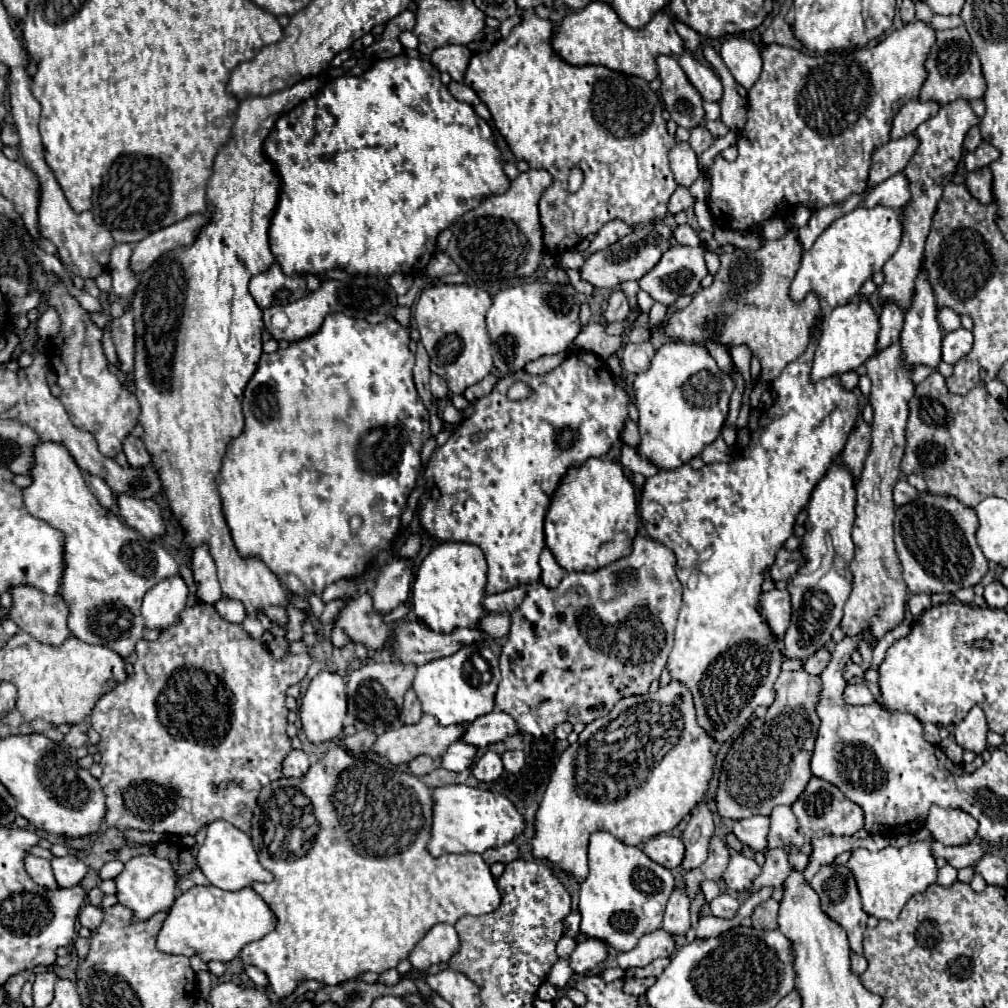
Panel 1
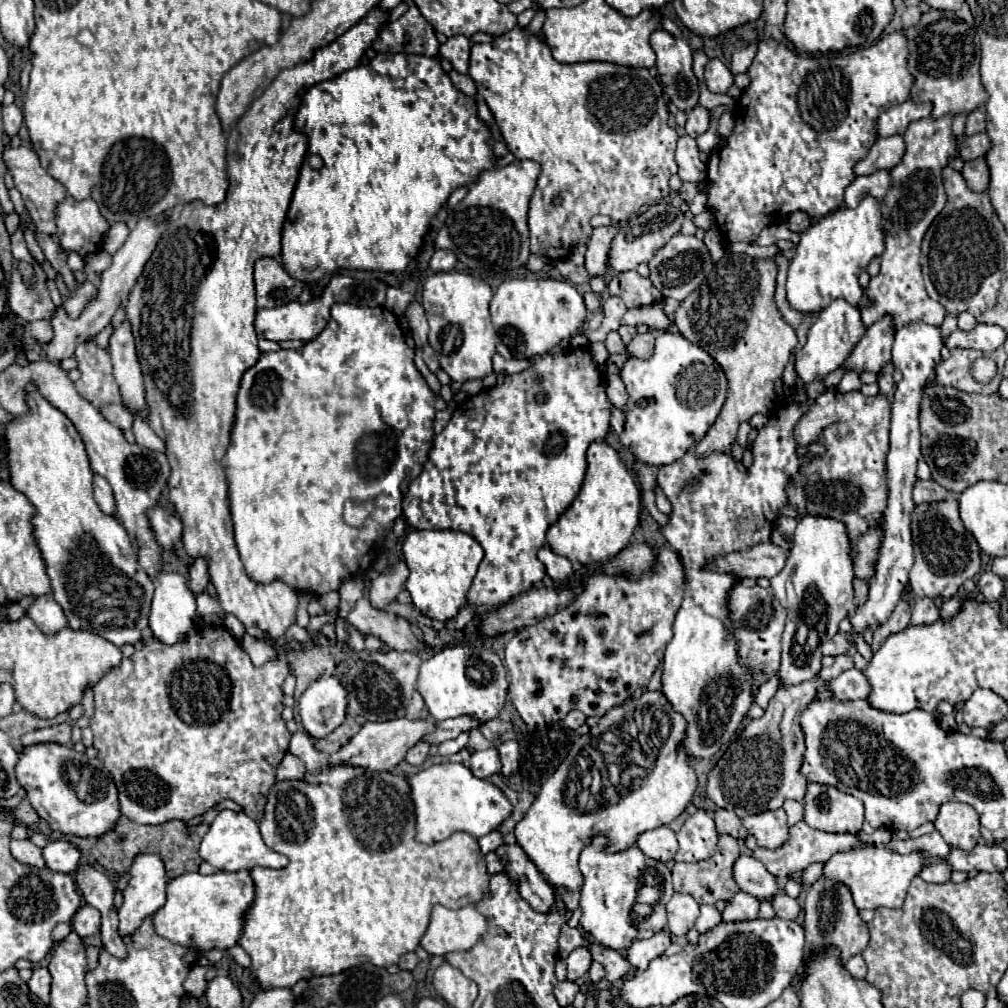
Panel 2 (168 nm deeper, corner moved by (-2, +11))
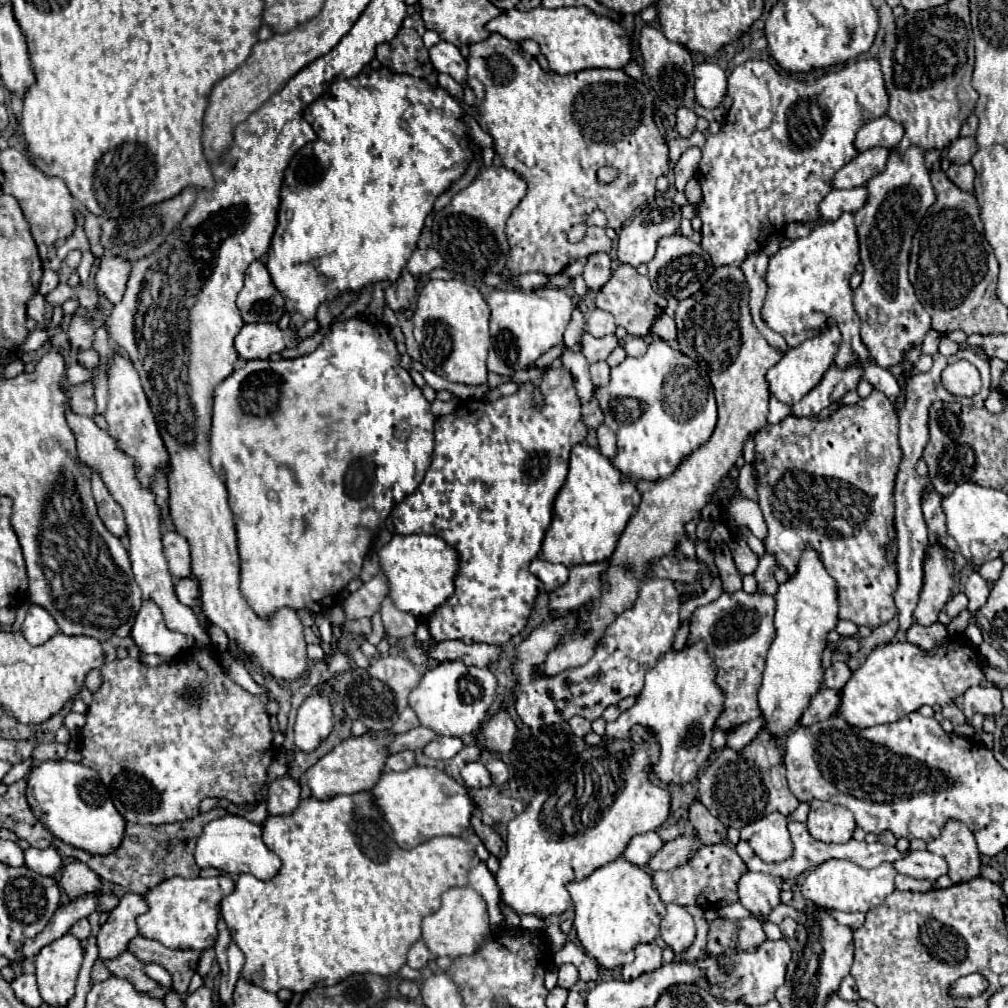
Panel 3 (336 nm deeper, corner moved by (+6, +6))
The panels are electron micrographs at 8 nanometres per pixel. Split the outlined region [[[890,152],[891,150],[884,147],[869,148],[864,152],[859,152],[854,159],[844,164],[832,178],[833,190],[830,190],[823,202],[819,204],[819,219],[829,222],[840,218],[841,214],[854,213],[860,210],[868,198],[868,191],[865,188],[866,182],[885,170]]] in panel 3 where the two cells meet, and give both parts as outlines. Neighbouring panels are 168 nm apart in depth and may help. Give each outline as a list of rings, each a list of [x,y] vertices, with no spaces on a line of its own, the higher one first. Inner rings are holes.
[[[874,147],[859,152],[854,159],[847,162],[834,174],[831,186],[833,189],[849,189],[865,186],[866,182],[885,170],[891,150]]]
[[[865,186],[849,189],[833,189],[819,204],[819,219],[833,221],[841,214],[854,213],[861,209],[868,198]]]

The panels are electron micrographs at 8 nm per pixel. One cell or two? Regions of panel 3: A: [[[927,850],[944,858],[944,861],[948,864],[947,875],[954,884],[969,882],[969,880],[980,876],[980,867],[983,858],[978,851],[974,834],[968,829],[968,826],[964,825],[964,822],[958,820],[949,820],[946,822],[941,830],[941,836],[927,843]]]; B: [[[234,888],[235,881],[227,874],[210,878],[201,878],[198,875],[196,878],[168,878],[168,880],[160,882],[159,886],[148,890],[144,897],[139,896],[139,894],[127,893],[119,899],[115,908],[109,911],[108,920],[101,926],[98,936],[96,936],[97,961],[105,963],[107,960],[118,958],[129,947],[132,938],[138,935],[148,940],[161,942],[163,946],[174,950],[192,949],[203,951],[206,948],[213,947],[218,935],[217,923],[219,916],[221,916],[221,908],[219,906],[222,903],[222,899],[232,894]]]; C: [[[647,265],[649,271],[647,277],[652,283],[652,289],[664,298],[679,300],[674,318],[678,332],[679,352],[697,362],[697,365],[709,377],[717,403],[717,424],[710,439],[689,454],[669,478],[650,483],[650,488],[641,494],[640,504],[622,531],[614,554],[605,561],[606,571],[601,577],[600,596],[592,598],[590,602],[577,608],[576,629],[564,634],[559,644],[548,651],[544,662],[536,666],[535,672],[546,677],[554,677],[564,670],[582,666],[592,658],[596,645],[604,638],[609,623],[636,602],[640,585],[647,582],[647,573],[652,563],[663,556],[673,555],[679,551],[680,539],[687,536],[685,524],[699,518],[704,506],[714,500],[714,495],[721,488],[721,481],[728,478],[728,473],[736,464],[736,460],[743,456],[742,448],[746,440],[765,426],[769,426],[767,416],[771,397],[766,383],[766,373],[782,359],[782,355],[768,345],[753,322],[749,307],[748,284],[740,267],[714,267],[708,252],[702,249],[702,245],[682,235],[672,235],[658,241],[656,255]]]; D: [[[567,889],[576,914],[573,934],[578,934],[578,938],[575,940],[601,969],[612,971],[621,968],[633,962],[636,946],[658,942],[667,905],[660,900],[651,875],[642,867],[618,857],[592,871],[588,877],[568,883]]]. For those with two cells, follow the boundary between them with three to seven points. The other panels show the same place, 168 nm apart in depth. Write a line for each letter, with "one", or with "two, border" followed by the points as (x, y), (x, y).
A: one
B: two, border (144, 897), (143, 900), (148, 909), (135, 920), (138, 934)
C: two, border (715, 267), (709, 278), (697, 291), (679, 301)
D: one

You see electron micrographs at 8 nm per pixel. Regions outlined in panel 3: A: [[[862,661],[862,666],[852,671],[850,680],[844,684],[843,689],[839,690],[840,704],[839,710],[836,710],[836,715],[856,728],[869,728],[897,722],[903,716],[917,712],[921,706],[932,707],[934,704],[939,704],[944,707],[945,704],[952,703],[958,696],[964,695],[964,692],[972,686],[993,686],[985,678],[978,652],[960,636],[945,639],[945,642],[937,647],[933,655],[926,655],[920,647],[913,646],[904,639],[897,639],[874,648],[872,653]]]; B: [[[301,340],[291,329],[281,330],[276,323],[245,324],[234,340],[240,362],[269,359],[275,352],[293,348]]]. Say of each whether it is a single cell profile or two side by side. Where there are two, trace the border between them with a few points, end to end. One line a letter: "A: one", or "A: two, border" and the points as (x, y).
A: one
B: one

